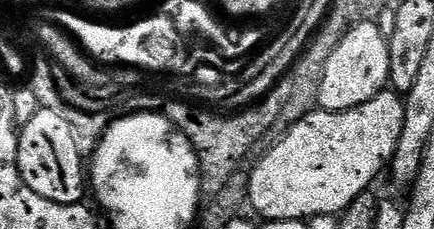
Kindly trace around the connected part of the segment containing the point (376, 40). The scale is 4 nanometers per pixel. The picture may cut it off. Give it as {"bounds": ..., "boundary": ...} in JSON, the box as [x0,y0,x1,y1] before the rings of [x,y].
{"bounds":[318,21,391,113],"boundary":[[[364,21],[351,31],[335,47],[331,59],[327,59],[323,71],[323,83],[319,83],[318,106],[327,113],[342,113],[359,107],[375,95],[386,92],[391,71],[389,39],[383,35],[377,21]]]}

